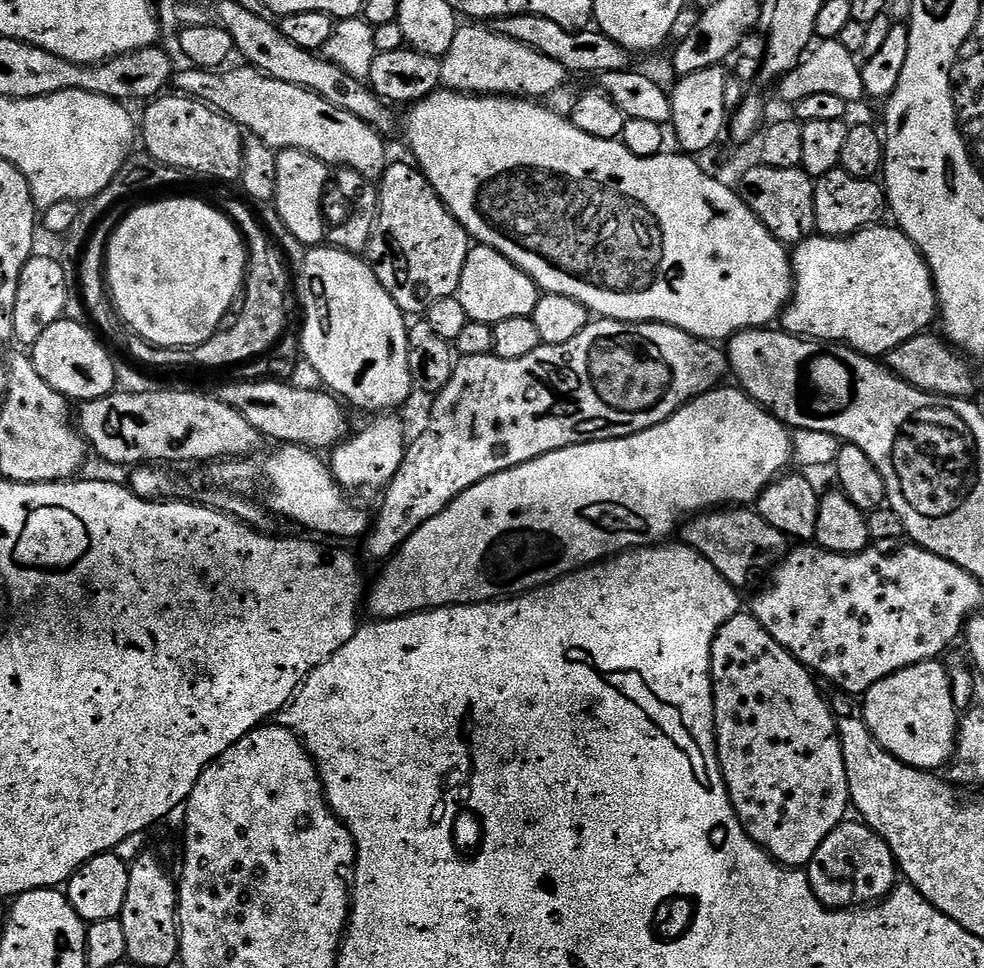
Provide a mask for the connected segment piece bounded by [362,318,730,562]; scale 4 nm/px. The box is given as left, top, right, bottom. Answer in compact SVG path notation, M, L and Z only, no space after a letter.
M596 318L589 322L570 342L561 344L541 344L534 354L526 354L526 358L498 358L494 354L487 356L465 356L457 359L454 378L446 384L442 391L435 393L432 404L432 417L428 420L428 425L424 428L424 433L416 441L407 445L404 453L404 461L394 474L394 478L389 482L387 488L383 489L384 505L380 508L380 514L371 521L370 527L363 537L364 552L372 560L387 561L396 555L410 537L420 529L423 524L430 522L450 502L454 502L470 486L498 474L502 470L510 470L519 464L530 462L542 454L550 454L554 450L569 448L575 444L589 444L592 440L617 440L638 434L642 430L650 430L658 426L664 420L669 420L674 413L684 404L690 403L704 392L711 392L714 388L719 388L725 383L724 375L729 375L728 353L723 347L707 340L699 340L689 332L683 332L681 328L675 328L669 324L654 324L651 322L633 322L631 320L606 320Z

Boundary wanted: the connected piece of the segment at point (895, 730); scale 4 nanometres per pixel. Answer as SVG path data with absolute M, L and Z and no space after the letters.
M934 659L911 664L909 668L882 678L882 682L874 682L874 686L870 686L870 690L862 696L864 721L870 734L874 734L877 742L890 754L894 754L894 758L909 764L911 768L940 770L936 768L942 767L951 756L953 759L958 748L958 709L951 694L949 669L940 663L939 659Z

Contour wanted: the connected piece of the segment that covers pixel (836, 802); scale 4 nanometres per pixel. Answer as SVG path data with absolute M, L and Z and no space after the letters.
M737 614L734 618L730 618L730 622L726 622L726 626L722 626L714 638L712 697L714 698L714 714L716 715L716 753L720 759L720 769L724 775L728 797L746 830L746 834L750 834L750 838L758 847L769 852L785 868L803 869L810 863L822 842L825 842L827 836L846 820L849 815L847 812L850 812L846 766L842 762L840 736L836 733L836 717L832 714L829 701L825 697L824 700L820 697L815 682L817 683L813 673L797 662L782 646L778 646L778 642L774 642L774 638L770 638L770 634L766 634L766 630L762 630L762 622L758 622L751 614Z

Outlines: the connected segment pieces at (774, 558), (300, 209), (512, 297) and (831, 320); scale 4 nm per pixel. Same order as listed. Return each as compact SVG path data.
M748 506L709 510L689 524L692 525L688 529L683 529L684 536L682 532L683 543L702 554L702 558L706 558L706 562L710 562L710 566L737 590L754 583L759 576L767 577L790 551L789 537L774 530L766 518Z
M279 149L276 153L278 162L278 186L274 207L284 223L284 228L303 246L320 246L326 240L324 224L324 191L328 188L329 165L302 150Z
M483 246L469 247L458 293L469 320L493 325L502 322L502 318L531 316L540 297L536 283L521 268L514 266L514 262L498 254L498 250Z
M873 226L863 228L861 232L855 232L853 236L837 238L834 236L821 236L813 234L808 240L795 245L792 257L792 275L794 277L794 295L787 308L782 313L783 331L792 336L803 336L809 340L817 342L839 342L845 348L852 348L855 352L861 352L864 356L873 358L887 357L888 353L893 352L902 342L910 338L927 333L932 324L932 319L938 316L938 295L936 293L936 284L932 281L932 271L928 269L927 262L924 261L924 255L910 242L910 238L901 228L895 226Z

